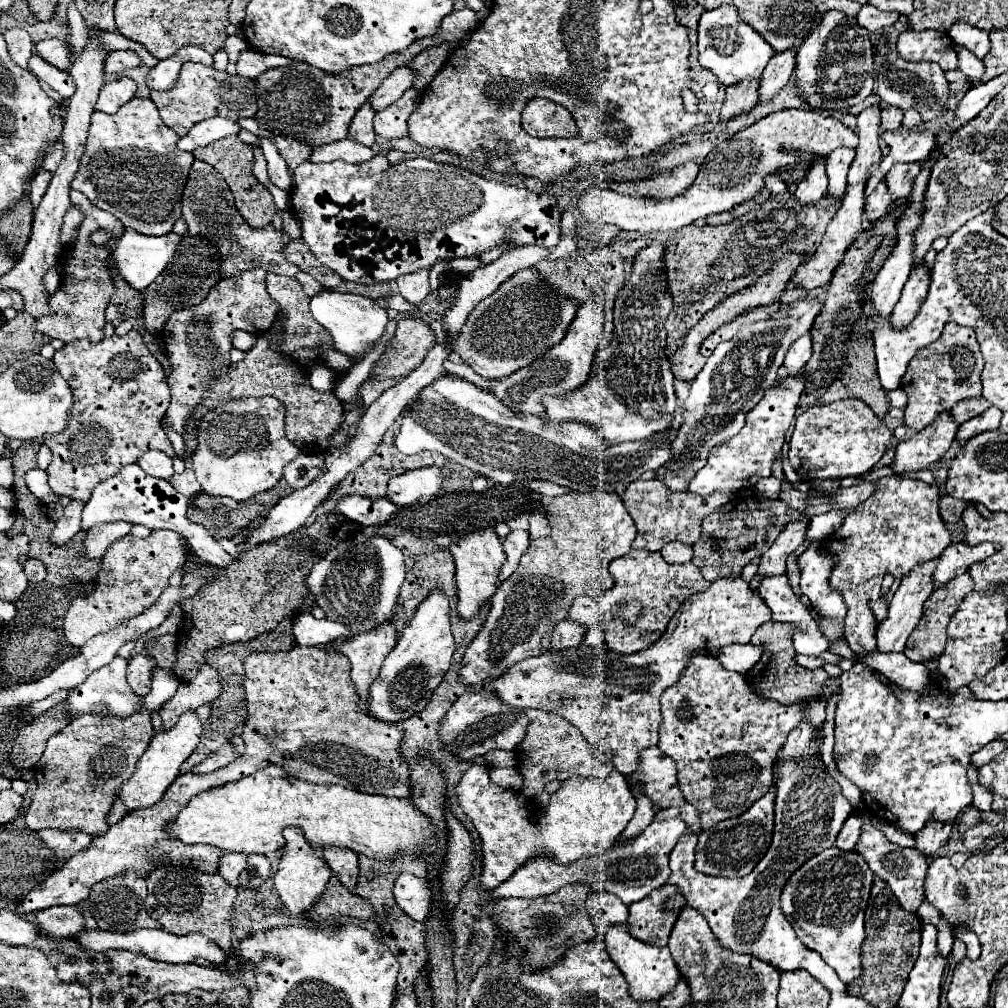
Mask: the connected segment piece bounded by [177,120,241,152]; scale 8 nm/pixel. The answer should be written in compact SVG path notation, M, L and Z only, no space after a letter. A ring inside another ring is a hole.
M205 120L205 122L193 126L191 134L183 136L177 142L177 148L185 150L185 152L193 152L193 150L203 148L219 138L239 134L239 130L241 130L241 126L237 122L231 122L231 120Z

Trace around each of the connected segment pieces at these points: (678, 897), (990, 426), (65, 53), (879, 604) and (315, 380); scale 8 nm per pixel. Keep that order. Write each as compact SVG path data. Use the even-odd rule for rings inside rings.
M667 882L659 890L653 890L647 898L629 906L629 934L653 946L667 946L683 904L687 902L681 890Z
M989 406L983 414L963 422L959 426L959 432L957 432L957 442L965 442L969 440L971 436L979 434L979 432L985 432L985 430L997 430L999 428L999 422L1001 422L1001 416L1003 412L997 408L997 406Z
M49 38L43 40L39 44L35 44L35 52L41 54L41 58L45 58L49 64L57 66L59 70L69 70L71 68L71 46L67 40L59 40L59 38Z
M881 596L879 600L875 600L875 602L871 602L871 612L875 614L877 624L879 624L883 618L887 618L887 606L889 606L889 602L885 602L883 596Z
M316 363L308 372L309 384L315 388L315 390L333 390L333 378L335 378L335 372L331 370L325 364Z

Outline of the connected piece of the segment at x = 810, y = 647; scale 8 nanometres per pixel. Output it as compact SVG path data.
M787 574L763 578L755 592L769 606L773 622L789 622L793 626L793 646L797 654L817 656L829 648L829 640L819 632L815 618L793 594Z

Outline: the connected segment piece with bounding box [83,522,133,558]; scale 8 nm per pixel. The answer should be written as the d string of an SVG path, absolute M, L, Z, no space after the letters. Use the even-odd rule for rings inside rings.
M107 522L107 524L93 526L87 534L83 556L85 558L103 558L103 554L115 540L119 540L131 532L131 526L133 526L131 522Z

